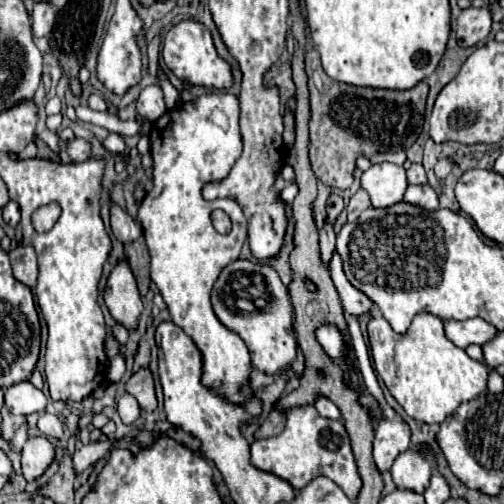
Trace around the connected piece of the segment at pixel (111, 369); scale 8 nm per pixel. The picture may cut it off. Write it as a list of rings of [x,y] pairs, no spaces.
[[[116,356],[110,360],[110,366],[108,366],[108,380],[110,382],[120,382],[122,376],[126,372],[126,364],[124,364],[124,358],[122,356]]]

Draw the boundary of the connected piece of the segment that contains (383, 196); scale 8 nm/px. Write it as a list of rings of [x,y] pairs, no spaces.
[[[374,164],[362,174],[362,188],[370,194],[374,208],[394,206],[404,198],[408,188],[404,166],[396,164]]]

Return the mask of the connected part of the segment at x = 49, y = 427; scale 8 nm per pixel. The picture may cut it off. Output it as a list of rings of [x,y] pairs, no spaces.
[[[42,414],[37,426],[45,436],[62,438],[64,435],[64,424],[54,414]]]

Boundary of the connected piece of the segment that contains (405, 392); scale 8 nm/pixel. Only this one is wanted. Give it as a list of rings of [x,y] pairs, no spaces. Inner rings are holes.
[[[418,314],[404,334],[396,334],[382,316],[374,316],[368,322],[368,336],[378,376],[414,420],[440,424],[462,402],[476,398],[486,388],[488,368],[454,346],[444,332],[444,320],[434,314]]]

